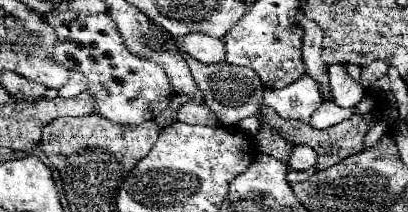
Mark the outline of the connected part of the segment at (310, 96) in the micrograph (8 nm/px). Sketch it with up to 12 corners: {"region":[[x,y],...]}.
{"region":[[307,73],[263,103],[305,123],[321,105],[321,85]]}

